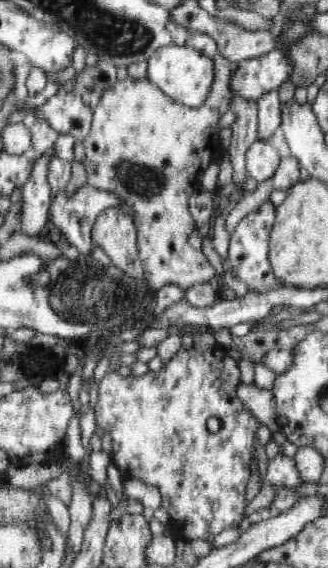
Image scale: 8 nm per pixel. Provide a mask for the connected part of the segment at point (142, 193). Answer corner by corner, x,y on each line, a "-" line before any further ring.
220,51
214,56
215,77
208,98
199,107
186,107
171,97
146,77
116,80
111,89
101,93
92,114
89,135
82,140
85,147
84,168
87,184
101,190
113,192
121,201
134,210
133,221
137,227
137,248
144,270
144,284
150,290
157,290
165,284
176,284
184,291
195,284
214,282
215,271
200,250
191,245
190,236
195,223
188,209
188,200
193,192
200,189
203,172
211,163
209,139
219,134
219,118
228,110
230,98
229,78
233,63
221,57

